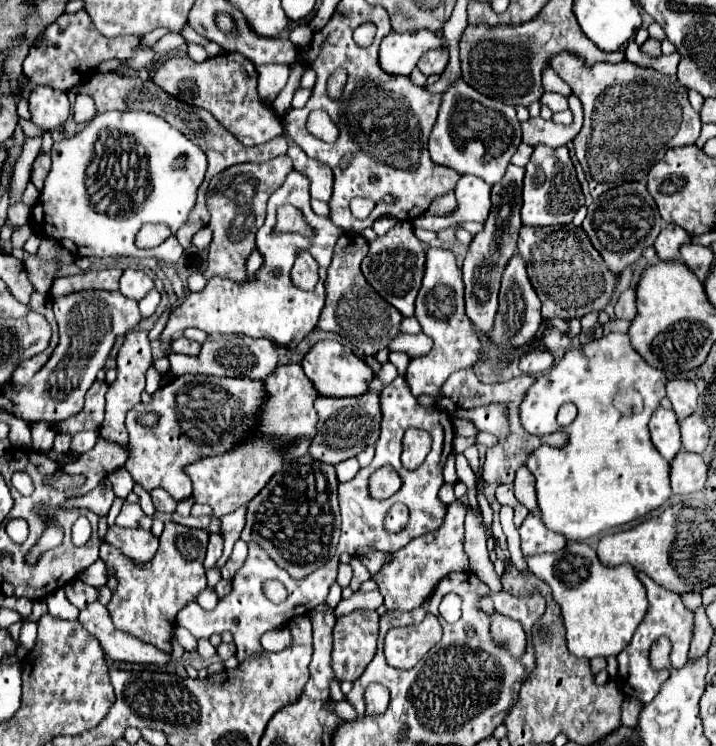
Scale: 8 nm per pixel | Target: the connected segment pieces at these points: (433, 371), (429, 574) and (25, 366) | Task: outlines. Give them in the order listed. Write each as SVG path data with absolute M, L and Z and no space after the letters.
M447 248L427 250L425 276L415 302L415 318L419 320L423 332L433 338L433 348L429 354L409 362L405 380L415 396L429 394L435 398L435 402L439 402L443 398L441 386L447 382L447 378L457 370L471 368L479 356L479 338L469 318L465 316L461 270L455 266L455 256Z
M458 501L448 505L447 516L439 532L429 532L411 540L407 546L397 550L377 574L371 576L385 598L387 610L413 610L423 604L423 600L433 592L443 576L447 576L449 572L469 570L469 560L463 550L465 515L466 509Z
M57 330L53 332L51 344L49 344L49 348L47 348L45 352L41 352L39 356L33 356L31 360L25 360L23 364L19 364L19 368L15 368L15 372L13 372L13 380L15 380L17 384L25 384L25 382L29 382L29 380L41 370L41 366L49 360L49 356L51 356L51 352L55 350L55 346L57 346Z

